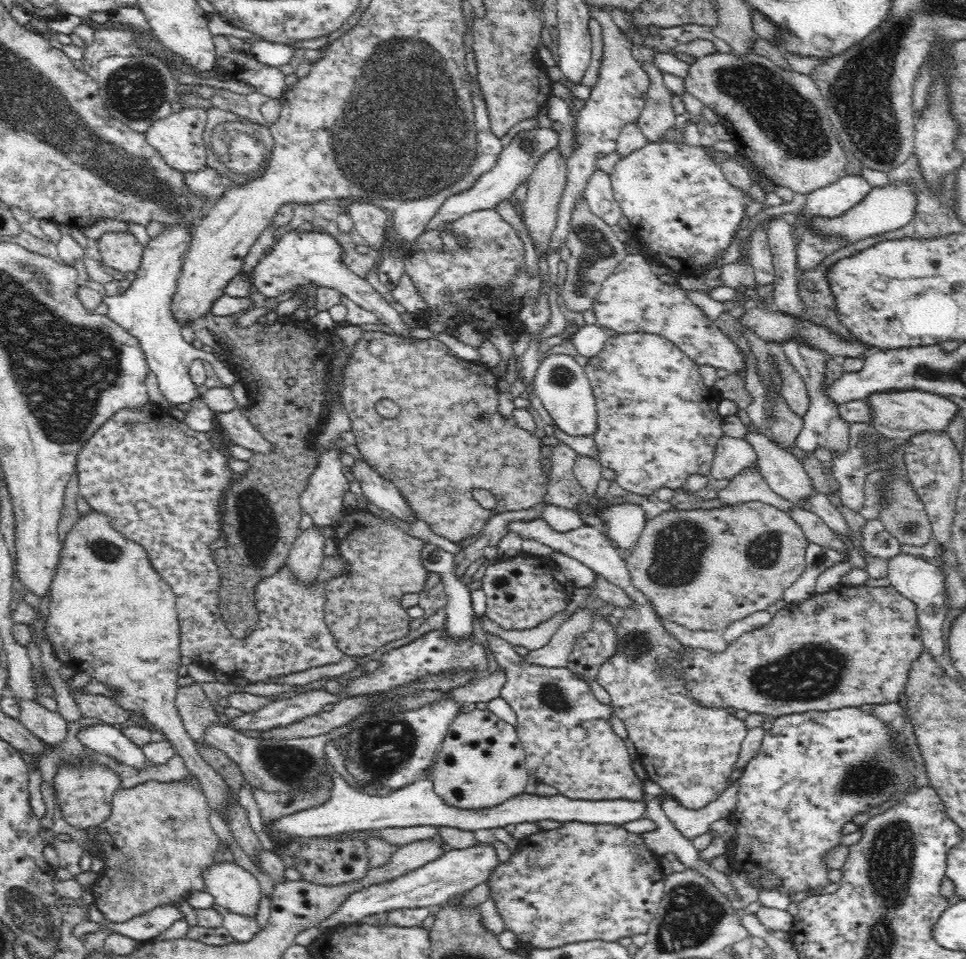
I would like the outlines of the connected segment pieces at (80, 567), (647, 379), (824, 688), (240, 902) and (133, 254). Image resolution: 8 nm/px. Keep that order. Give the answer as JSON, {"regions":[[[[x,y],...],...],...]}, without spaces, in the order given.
{"regions":[[[[90,512],[90,514],[81,515],[80,518],[73,524],[72,529],[68,532],[66,539],[61,546],[62,560],[58,564],[58,569],[55,570],[55,575],[52,579],[52,586],[50,586],[50,600],[46,602],[46,618],[44,618],[44,638],[48,638],[46,642],[52,644],[56,656],[62,660],[62,662],[74,668],[78,668],[82,674],[88,674],[96,682],[108,686],[114,694],[116,694],[116,702],[126,708],[128,712],[138,712],[142,716],[142,720],[147,720],[147,724],[150,724],[154,729],[163,732],[164,740],[171,744],[171,747],[175,750],[175,754],[180,756],[186,765],[186,768],[190,771],[193,778],[199,782],[204,796],[209,800],[211,808],[218,812],[218,815],[223,818],[225,815],[225,808],[234,800],[237,801],[237,795],[234,794],[230,787],[225,783],[224,779],[214,770],[198,753],[196,749],[197,743],[194,742],[188,733],[186,733],[183,722],[180,718],[180,712],[175,706],[175,694],[178,688],[178,678],[182,674],[182,670],[178,668],[180,663],[180,657],[183,656],[179,649],[179,623],[177,620],[177,610],[175,609],[176,595],[172,592],[172,589],[165,584],[165,580],[157,574],[157,571],[150,566],[150,557],[145,553],[145,550],[137,543],[128,540],[128,542],[120,542],[120,538],[123,536],[111,526],[107,516],[100,514],[99,512]]],[[[639,331],[636,334],[610,336],[605,341],[604,348],[595,356],[587,359],[588,364],[581,366],[581,368],[583,368],[583,372],[587,376],[587,380],[589,380],[589,384],[591,384],[593,398],[595,398],[595,409],[600,414],[598,416],[598,430],[591,437],[594,438],[596,448],[598,448],[599,463],[614,472],[614,481],[620,487],[634,494],[649,495],[654,494],[655,491],[661,488],[680,490],[682,487],[687,486],[690,477],[696,475],[703,478],[703,476],[712,474],[711,462],[714,454],[716,454],[718,439],[724,436],[724,432],[721,430],[719,419],[713,420],[705,415],[706,403],[712,398],[712,390],[704,384],[704,379],[700,376],[698,370],[698,364],[689,355],[677,347],[675,343],[666,337],[662,337],[662,335]]],[[[862,583],[862,586],[836,588],[832,594],[820,592],[798,604],[790,604],[784,612],[774,612],[772,616],[772,624],[768,624],[770,614],[766,610],[732,621],[721,631],[727,641],[723,651],[714,653],[692,646],[681,650],[679,661],[675,662],[675,668],[681,672],[678,679],[683,680],[697,704],[756,714],[792,714],[796,706],[804,706],[804,702],[819,697],[824,698],[824,710],[898,702],[912,663],[924,652],[919,637],[917,606],[889,583],[888,588],[872,588]]],[[[221,861],[212,863],[203,870],[205,890],[214,898],[214,906],[222,906],[226,911],[244,917],[254,917],[263,894],[254,874],[234,862]]],[[[129,231],[105,232],[97,240],[97,245],[102,264],[128,276],[139,269],[145,244],[140,244]]]]}

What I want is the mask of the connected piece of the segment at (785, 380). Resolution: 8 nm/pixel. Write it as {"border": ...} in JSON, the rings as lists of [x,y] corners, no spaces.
{"border":[[[768,344],[769,354],[775,360],[776,370],[781,376],[779,384],[779,393],[783,401],[789,405],[792,412],[796,412],[798,416],[803,417],[806,414],[809,398],[805,384],[801,381],[801,376],[795,371],[790,364],[783,350],[780,350],[778,344]]]}

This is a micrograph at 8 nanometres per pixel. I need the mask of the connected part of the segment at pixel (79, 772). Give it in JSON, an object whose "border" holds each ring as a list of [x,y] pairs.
{"border":[[[84,758],[78,766],[71,766],[68,762],[62,764],[53,778],[56,792],[56,802],[65,820],[78,830],[86,832],[88,829],[101,827],[109,815],[109,802],[120,785],[118,774],[114,773],[89,758]]]}

